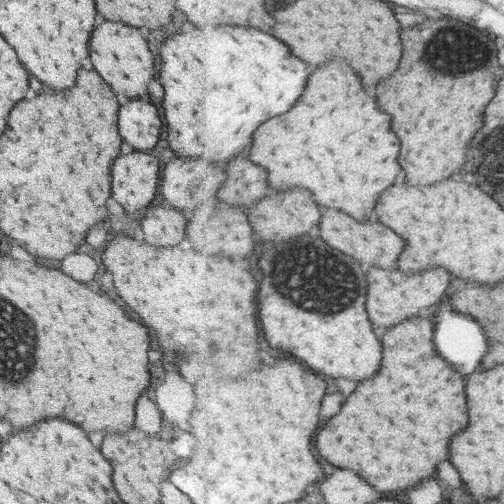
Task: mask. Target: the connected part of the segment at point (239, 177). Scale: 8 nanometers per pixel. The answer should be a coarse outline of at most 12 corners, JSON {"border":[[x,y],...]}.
{"border":[[234,158],[219,201],[248,206],[274,193],[269,172]]}

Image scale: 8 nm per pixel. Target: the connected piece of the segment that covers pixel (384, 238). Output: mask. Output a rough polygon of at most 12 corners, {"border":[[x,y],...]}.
{"border":[[326,210],[320,237],[364,266],[397,268],[406,240]]}

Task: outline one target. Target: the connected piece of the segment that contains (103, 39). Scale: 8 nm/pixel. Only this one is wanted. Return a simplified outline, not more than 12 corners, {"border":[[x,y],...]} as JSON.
{"border":[[138,28],[92,32],[94,70],[118,96],[146,96],[154,56]]}

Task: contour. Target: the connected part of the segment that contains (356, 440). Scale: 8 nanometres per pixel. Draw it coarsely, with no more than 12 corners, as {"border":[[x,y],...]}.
{"border":[[434,314],[390,328],[386,366],[318,436],[404,494],[470,424]]}

